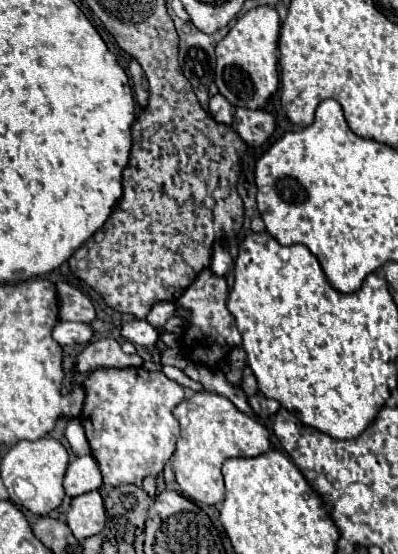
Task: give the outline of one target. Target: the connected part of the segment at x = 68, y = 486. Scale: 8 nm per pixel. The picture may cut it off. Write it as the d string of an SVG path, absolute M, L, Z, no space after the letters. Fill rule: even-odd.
M91 454L75 458L69 464L65 480L63 480L65 494L71 498L81 496L81 494L91 492L91 490L97 490L97 488L101 488L101 484L103 484L101 472L99 472L97 460Z

